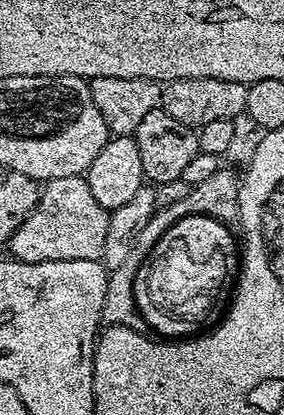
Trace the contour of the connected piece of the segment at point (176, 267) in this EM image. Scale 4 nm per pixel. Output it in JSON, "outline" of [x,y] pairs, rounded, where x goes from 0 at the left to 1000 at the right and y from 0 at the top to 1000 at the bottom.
{"outline":[[[658,518],[570,566],[475,660],[472,711],[493,759],[525,790],[585,817],[641,817],[715,795],[768,747],[792,742],[845,643],[845,600],[813,549],[722,518]]]}

